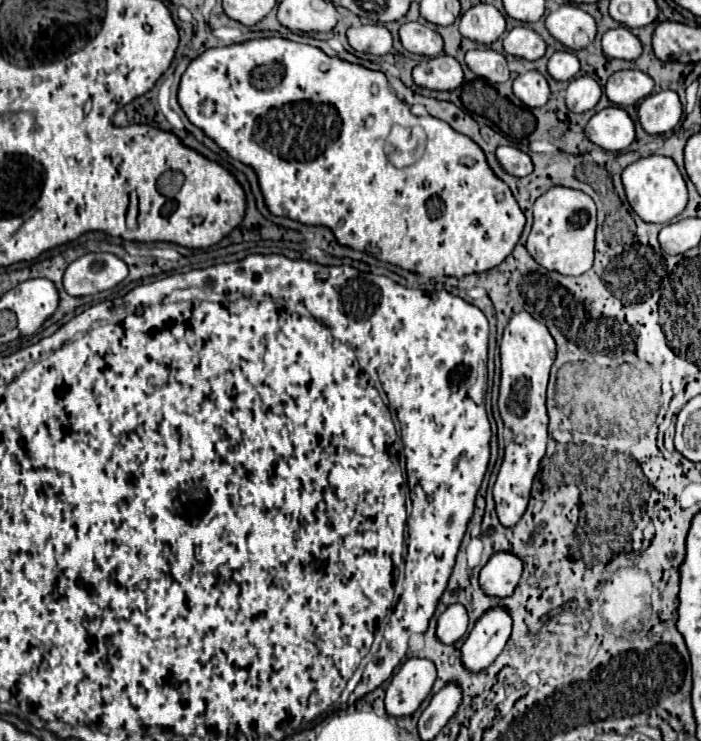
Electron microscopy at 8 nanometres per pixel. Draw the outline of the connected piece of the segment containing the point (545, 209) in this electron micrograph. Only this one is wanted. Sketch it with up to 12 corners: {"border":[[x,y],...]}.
{"border":[[554,186],[536,200],[526,242],[546,270],[594,262],[594,200]]}

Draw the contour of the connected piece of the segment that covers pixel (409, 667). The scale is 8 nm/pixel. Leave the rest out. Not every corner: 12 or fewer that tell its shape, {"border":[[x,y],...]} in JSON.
{"border":[[410,658],[386,690],[390,716],[418,710],[436,680],[428,658]]}

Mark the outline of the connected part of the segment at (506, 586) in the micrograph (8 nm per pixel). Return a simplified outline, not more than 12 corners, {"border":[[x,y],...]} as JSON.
{"border":[[494,552],[480,572],[490,596],[510,596],[520,580],[522,560]]}

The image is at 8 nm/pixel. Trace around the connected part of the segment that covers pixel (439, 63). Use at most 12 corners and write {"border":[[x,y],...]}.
{"border":[[454,56],[420,62],[414,82],[430,90],[456,90],[464,72]]}

